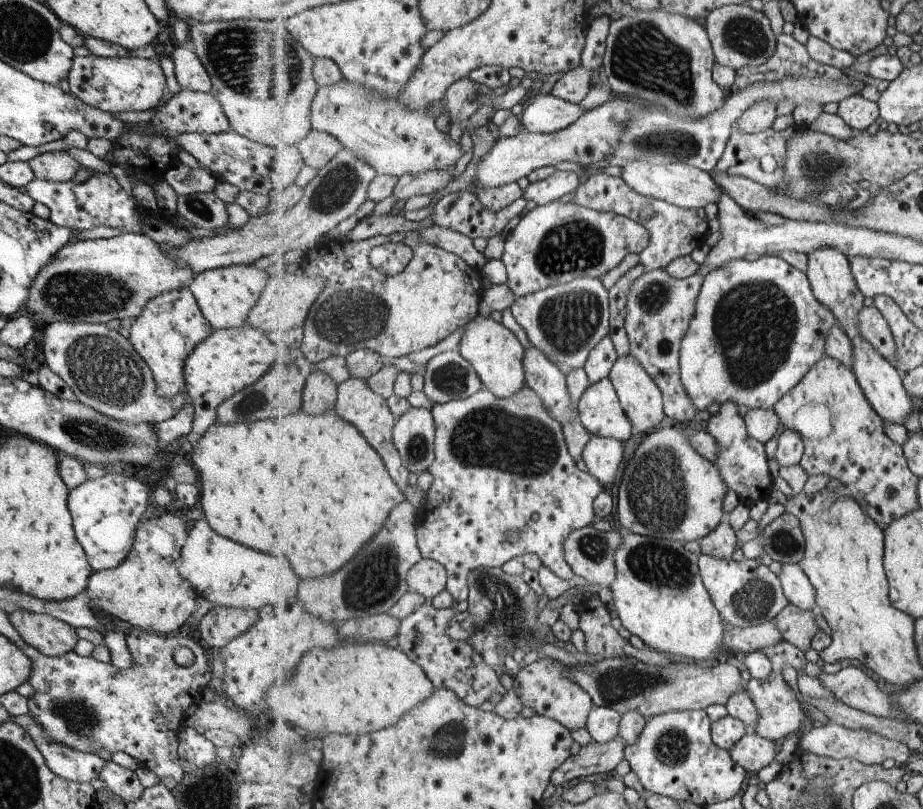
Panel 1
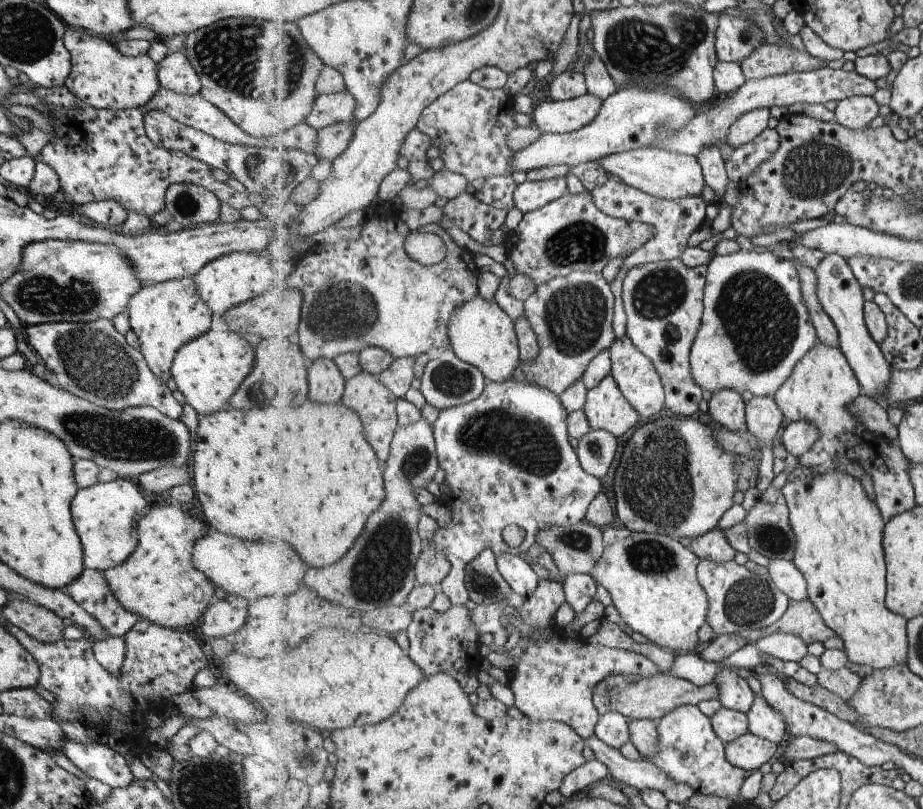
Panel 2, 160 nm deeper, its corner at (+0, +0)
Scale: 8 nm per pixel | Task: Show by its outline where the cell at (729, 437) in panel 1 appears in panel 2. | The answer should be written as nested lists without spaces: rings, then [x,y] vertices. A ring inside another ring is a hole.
[[[723,389],[711,394],[709,414],[717,424],[730,431],[746,431],[748,422],[746,406],[740,392]]]

